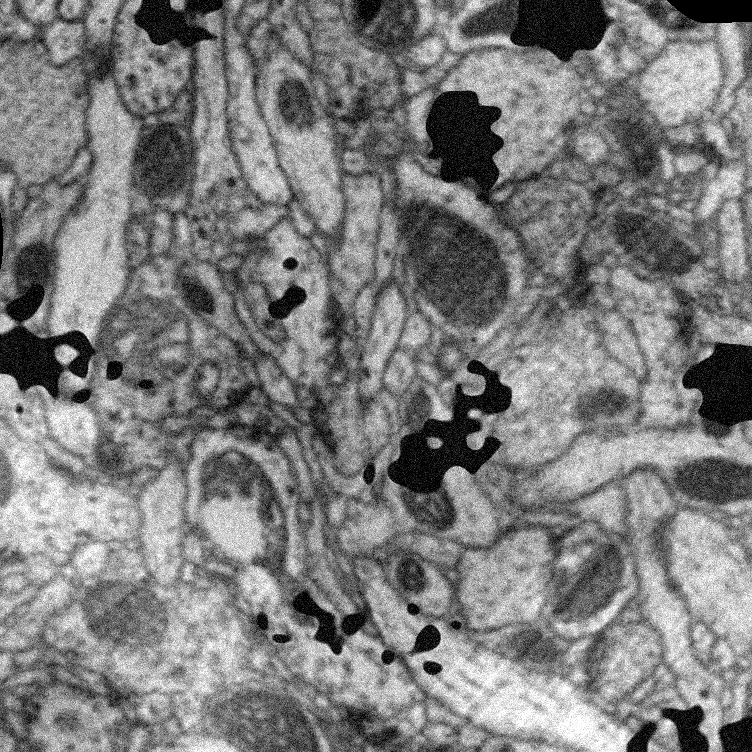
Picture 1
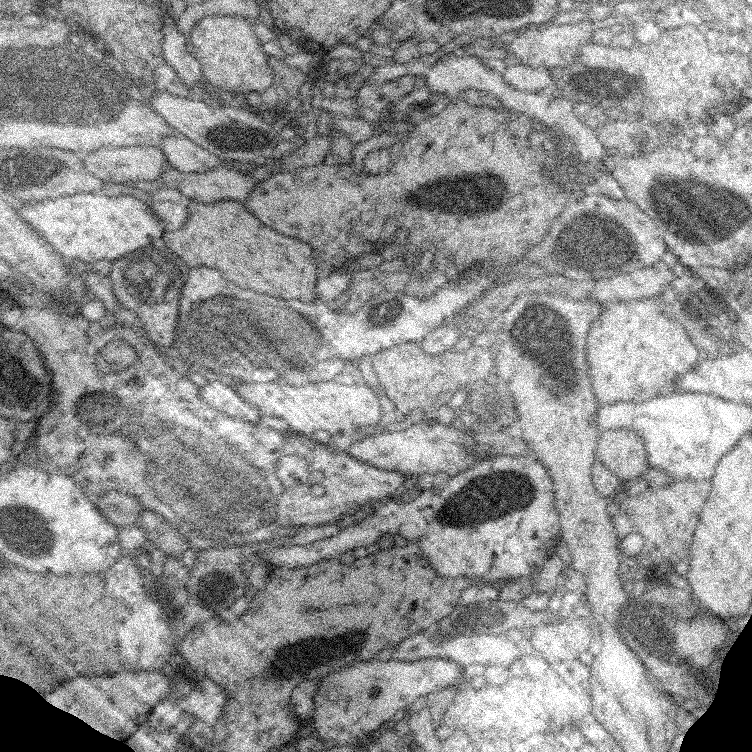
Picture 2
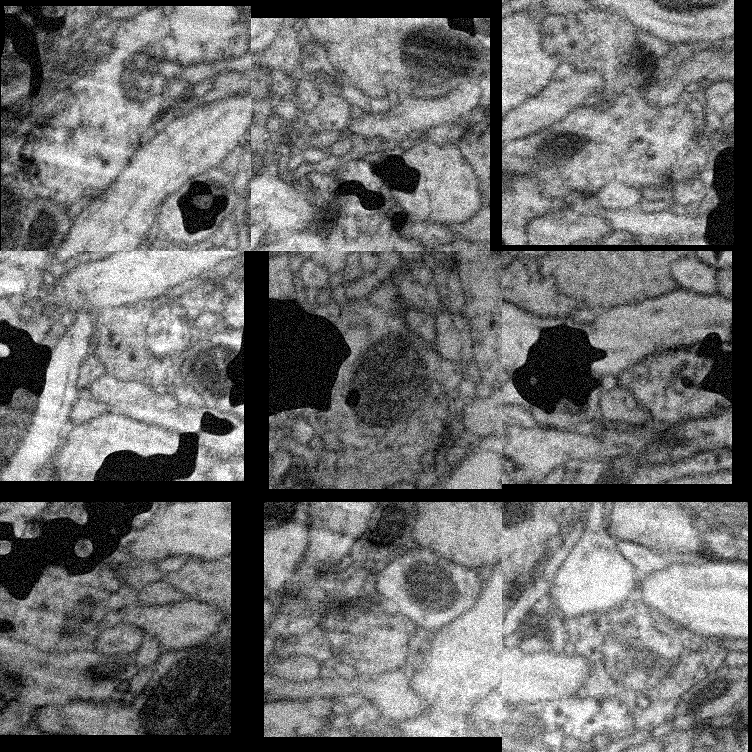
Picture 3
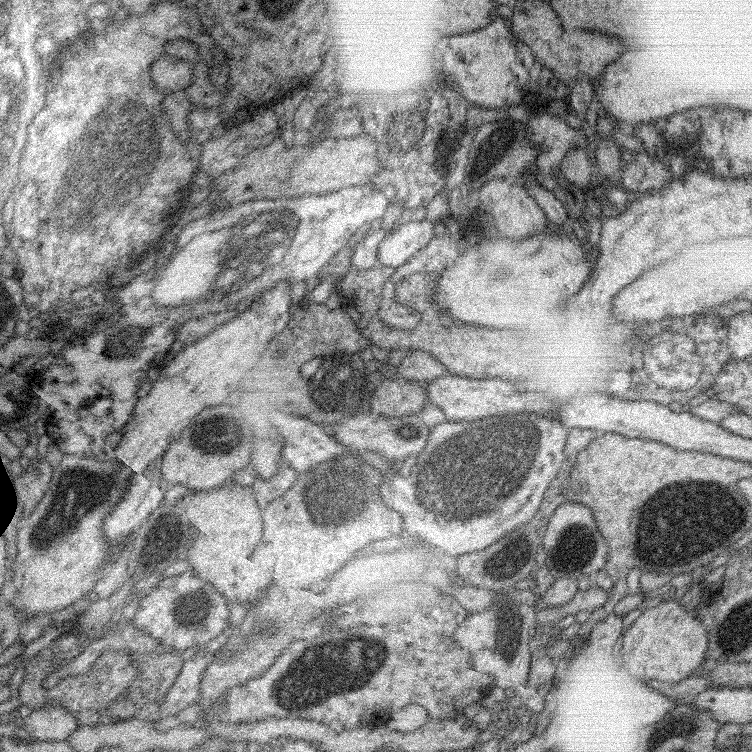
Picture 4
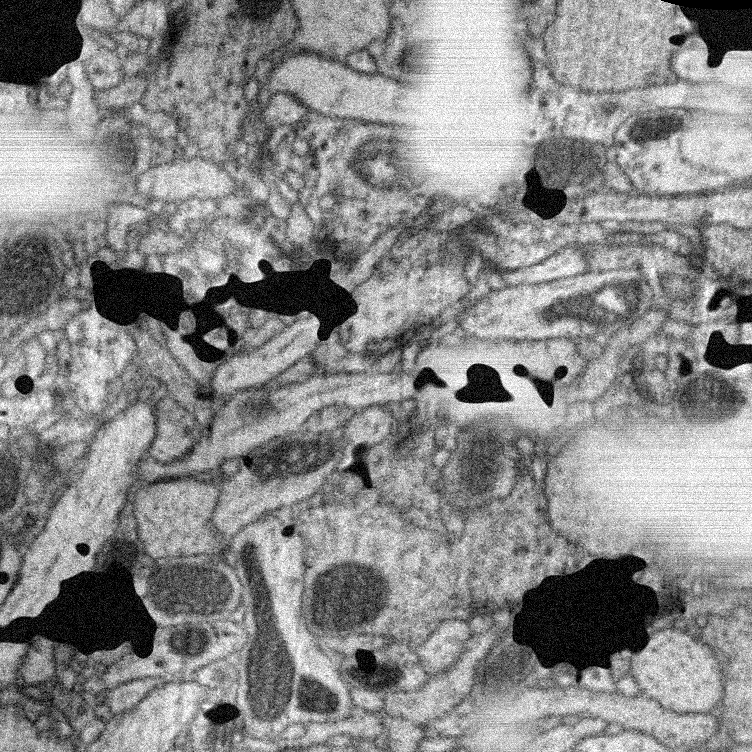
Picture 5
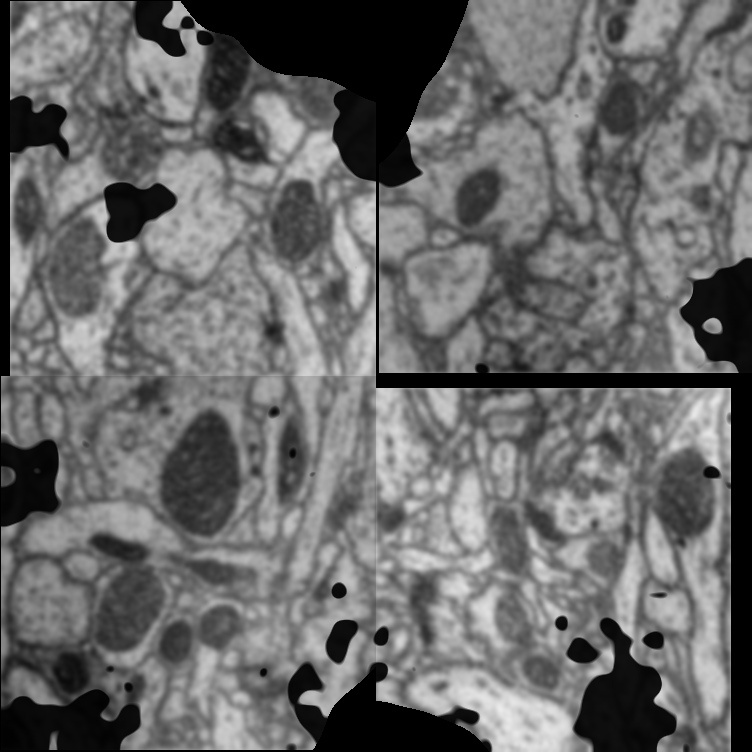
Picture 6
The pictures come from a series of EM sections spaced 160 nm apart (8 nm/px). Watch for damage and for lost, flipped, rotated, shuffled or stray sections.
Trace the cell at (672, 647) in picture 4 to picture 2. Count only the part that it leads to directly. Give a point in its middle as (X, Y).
(231, 58)

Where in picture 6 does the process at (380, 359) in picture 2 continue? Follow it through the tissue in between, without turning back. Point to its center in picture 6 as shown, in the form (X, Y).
(29, 438)

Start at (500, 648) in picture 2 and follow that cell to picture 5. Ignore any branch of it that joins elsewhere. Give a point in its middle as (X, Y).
(284, 109)

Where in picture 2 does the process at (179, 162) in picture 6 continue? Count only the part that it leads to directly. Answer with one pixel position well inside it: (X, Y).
(254, 256)

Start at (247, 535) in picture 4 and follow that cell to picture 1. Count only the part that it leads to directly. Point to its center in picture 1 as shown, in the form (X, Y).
(500, 585)

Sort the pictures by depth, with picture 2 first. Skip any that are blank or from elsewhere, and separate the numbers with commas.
2, 6, 5, 1, 3, 4

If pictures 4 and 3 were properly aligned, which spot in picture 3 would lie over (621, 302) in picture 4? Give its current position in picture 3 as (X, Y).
(122, 271)

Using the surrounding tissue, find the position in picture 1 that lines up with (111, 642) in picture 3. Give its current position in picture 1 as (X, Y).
(397, 372)

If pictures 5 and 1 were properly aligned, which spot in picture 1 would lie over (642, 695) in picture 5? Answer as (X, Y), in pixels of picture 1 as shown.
(699, 129)

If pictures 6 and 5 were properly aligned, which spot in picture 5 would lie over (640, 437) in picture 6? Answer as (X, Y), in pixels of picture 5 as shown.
(281, 343)

